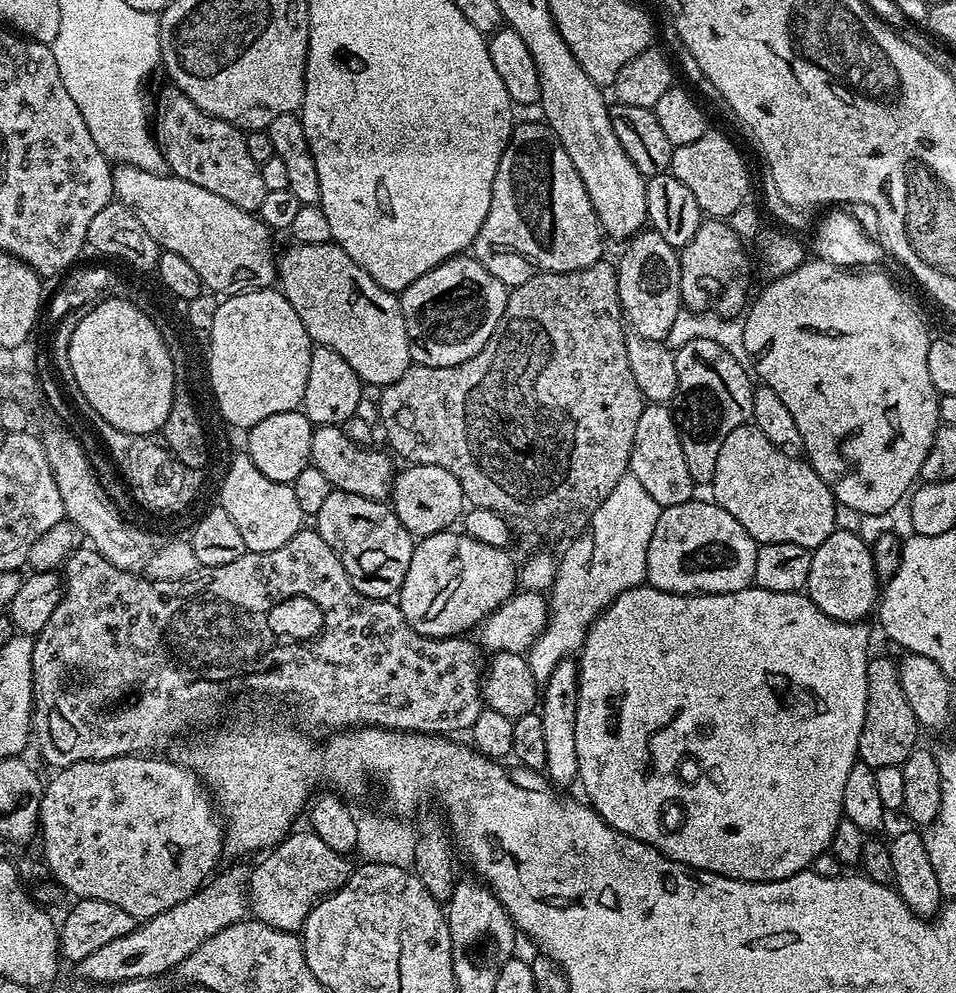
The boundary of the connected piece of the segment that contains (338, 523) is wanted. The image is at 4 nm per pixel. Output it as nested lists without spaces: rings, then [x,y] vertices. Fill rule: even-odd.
[[[333,490],[314,518],[315,531],[334,550],[350,582],[364,596],[386,600],[399,593],[414,547],[414,537],[398,522],[387,503]]]

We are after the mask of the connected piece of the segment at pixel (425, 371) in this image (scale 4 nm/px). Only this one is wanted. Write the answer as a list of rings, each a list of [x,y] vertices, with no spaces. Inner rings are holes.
[[[597,262],[585,266],[577,272],[540,272],[534,278],[530,278],[526,282],[522,282],[517,288],[511,289],[506,302],[506,310],[502,314],[502,318],[498,322],[498,326],[494,330],[494,334],[490,334],[490,338],[486,342],[486,346],[482,346],[482,350],[478,350],[478,354],[474,358],[470,358],[466,362],[462,362],[458,366],[422,366],[413,363],[407,368],[397,381],[393,384],[386,385],[379,393],[380,396],[380,424],[384,427],[384,436],[388,439],[387,447],[391,449],[397,457],[398,455],[408,464],[429,464],[430,466],[442,466],[442,470],[450,470],[450,474],[454,474],[454,478],[458,478],[458,482],[464,491],[464,499],[469,505],[485,508],[486,510],[494,510],[499,516],[505,518],[513,518],[517,516],[520,520],[525,520],[534,531],[540,536],[553,536],[554,539],[560,540],[563,536],[567,538],[579,538],[588,531],[588,523],[594,518],[594,510],[598,510],[598,506],[602,506],[602,502],[606,502],[610,490],[614,490],[614,486],[618,486],[618,482],[624,476],[629,475],[630,465],[632,463],[632,447],[634,446],[634,438],[638,430],[638,418],[642,418],[642,410],[646,403],[643,394],[638,390],[638,382],[634,382],[634,374],[630,370],[630,358],[628,357],[628,336],[626,335],[626,324],[622,319],[620,311],[620,299],[618,298],[618,278],[616,277],[616,268],[613,265],[604,264],[605,262]]]

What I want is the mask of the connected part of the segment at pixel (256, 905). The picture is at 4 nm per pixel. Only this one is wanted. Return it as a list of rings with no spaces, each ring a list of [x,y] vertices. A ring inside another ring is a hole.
[[[311,830],[293,831],[261,860],[264,861],[247,875],[248,912],[274,930],[295,934],[303,929],[316,904],[341,888],[354,871],[345,857],[330,850]]]

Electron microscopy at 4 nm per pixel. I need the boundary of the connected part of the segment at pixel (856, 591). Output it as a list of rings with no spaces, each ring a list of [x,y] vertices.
[[[834,531],[826,542],[811,549],[812,561],[806,587],[806,595],[818,606],[822,614],[831,620],[860,622],[868,611],[878,604],[878,569],[872,560],[869,541],[863,540],[860,532]]]

